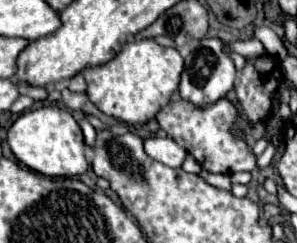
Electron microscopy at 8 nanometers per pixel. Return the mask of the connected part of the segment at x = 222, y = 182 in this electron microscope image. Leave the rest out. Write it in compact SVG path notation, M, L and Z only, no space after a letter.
M202 170L200 172L200 178L206 180L210 186L220 188L220 190L230 190L232 188L232 182L230 182L230 176L228 174L212 174L208 170Z

